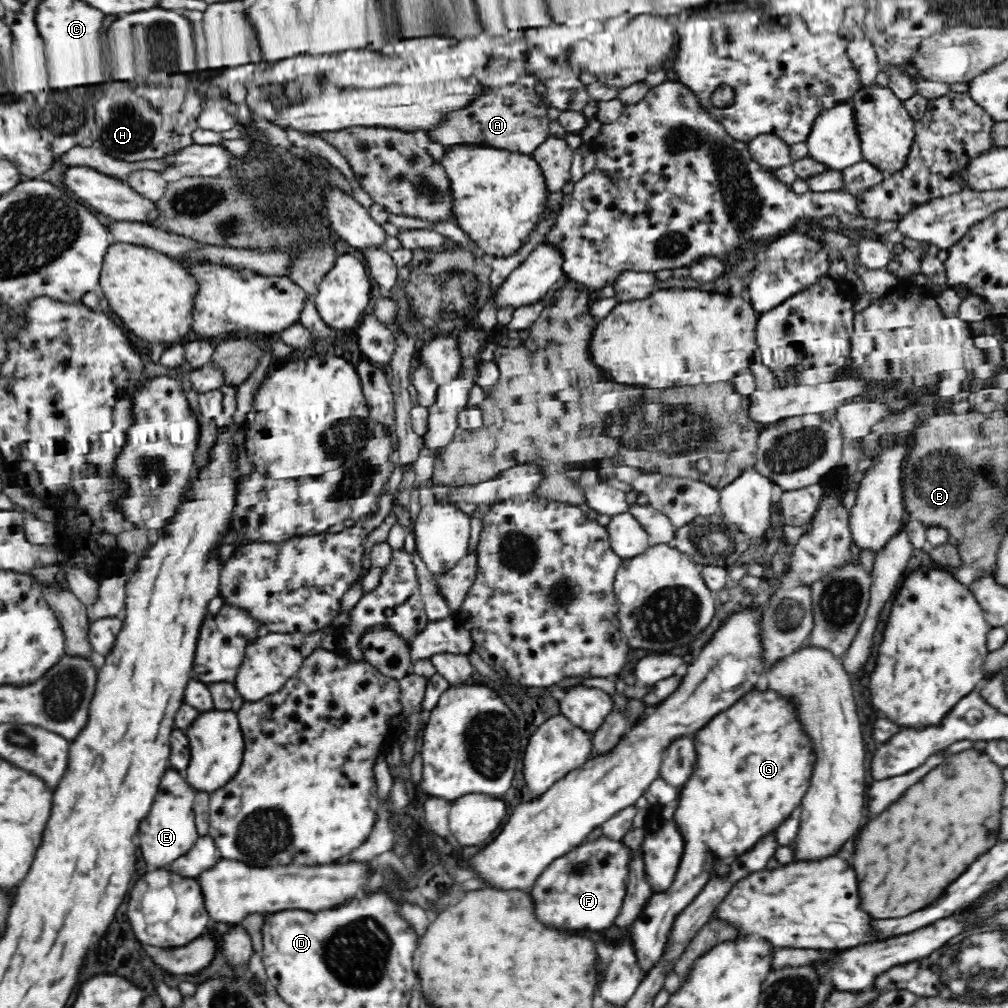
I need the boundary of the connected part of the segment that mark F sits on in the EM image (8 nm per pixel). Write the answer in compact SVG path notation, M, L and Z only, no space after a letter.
M603 835L592 842L586 841L554 860L550 868L536 880L530 890L534 914L540 924L556 932L600 932L610 928L625 903L630 853L621 842L608 840Z

